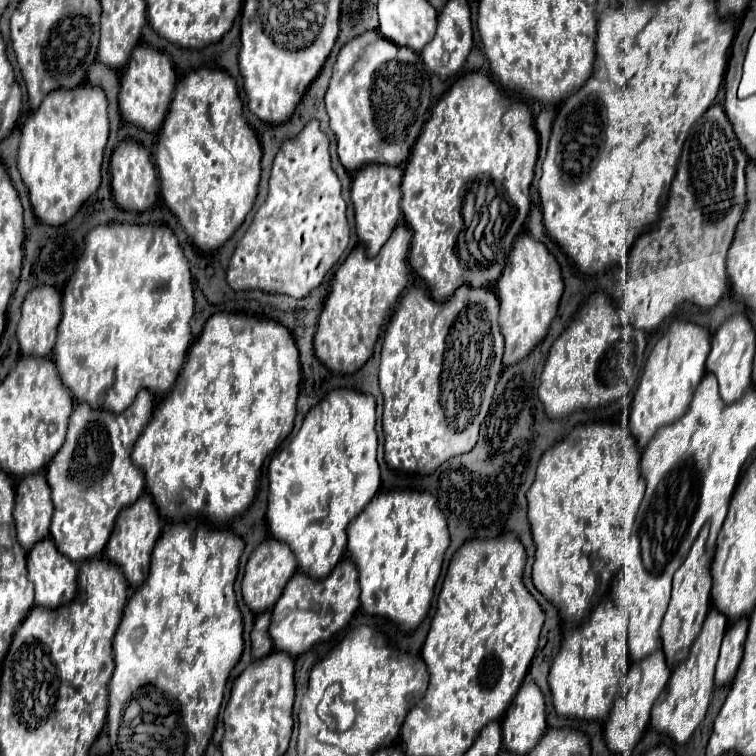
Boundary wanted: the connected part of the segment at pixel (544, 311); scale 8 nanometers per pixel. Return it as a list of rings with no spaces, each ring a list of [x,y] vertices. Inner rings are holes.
[[[520,234],[508,256],[506,268],[496,282],[496,292],[500,298],[498,322],[506,340],[504,360],[502,360],[504,368],[524,360],[526,354],[544,340],[544,336],[548,334],[550,322],[556,316],[562,290],[564,290],[564,284],[562,284],[560,266],[556,258],[536,238],[532,238],[530,234]]]

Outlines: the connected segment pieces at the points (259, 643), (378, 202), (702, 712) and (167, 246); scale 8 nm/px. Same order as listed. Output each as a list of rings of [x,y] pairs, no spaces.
[[[262,612],[262,616],[256,616],[254,628],[252,628],[252,656],[254,658],[262,658],[272,652],[268,624],[270,624],[270,612]]]
[[[370,164],[352,176],[352,202],[356,212],[356,234],[368,256],[376,256],[400,222],[400,182],[404,170],[400,166]]]
[[[712,608],[710,616],[706,616],[706,628],[702,628],[702,636],[698,636],[698,644],[694,644],[694,652],[690,652],[686,664],[678,664],[678,668],[674,668],[664,692],[658,696],[652,708],[650,726],[670,736],[678,744],[684,744],[706,716],[706,708],[710,704],[710,696],[714,690],[714,666],[720,654],[724,632],[726,632],[726,616],[722,616],[716,608]]]
[[[106,224],[94,228],[86,236],[86,248],[78,260],[76,274],[64,288],[62,322],[54,346],[58,374],[74,398],[86,402],[94,410],[104,408],[120,414],[132,404],[140,388],[148,388],[154,396],[168,394],[190,348],[190,320],[194,314],[192,294],[188,260],[168,228],[130,224]]]

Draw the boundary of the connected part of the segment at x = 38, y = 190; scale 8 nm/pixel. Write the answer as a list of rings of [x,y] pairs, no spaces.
[[[82,84],[70,92],[50,92],[22,126],[18,170],[28,186],[36,218],[48,226],[66,224],[98,190],[102,154],[108,140],[108,100],[104,90]]]

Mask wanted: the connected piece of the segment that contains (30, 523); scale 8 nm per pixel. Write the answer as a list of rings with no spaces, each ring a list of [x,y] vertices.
[[[44,472],[38,476],[26,476],[16,486],[16,536],[22,548],[30,550],[38,540],[50,536],[50,520],[52,520],[52,500],[50,486],[46,484]]]

